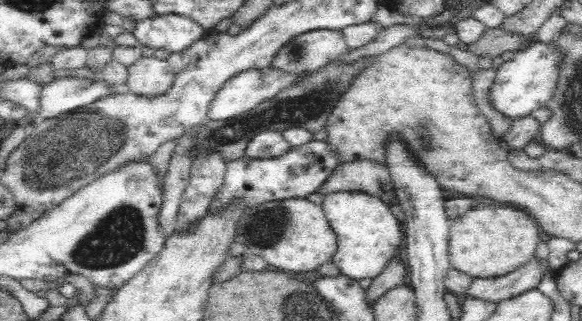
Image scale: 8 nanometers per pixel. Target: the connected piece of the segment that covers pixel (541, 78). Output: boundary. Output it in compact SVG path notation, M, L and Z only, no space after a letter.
M532 42L526 49L514 52L510 60L503 61L496 69L494 82L488 89L490 107L512 120L529 116L532 111L544 106L552 93L554 79L556 79L556 58L550 46Z

